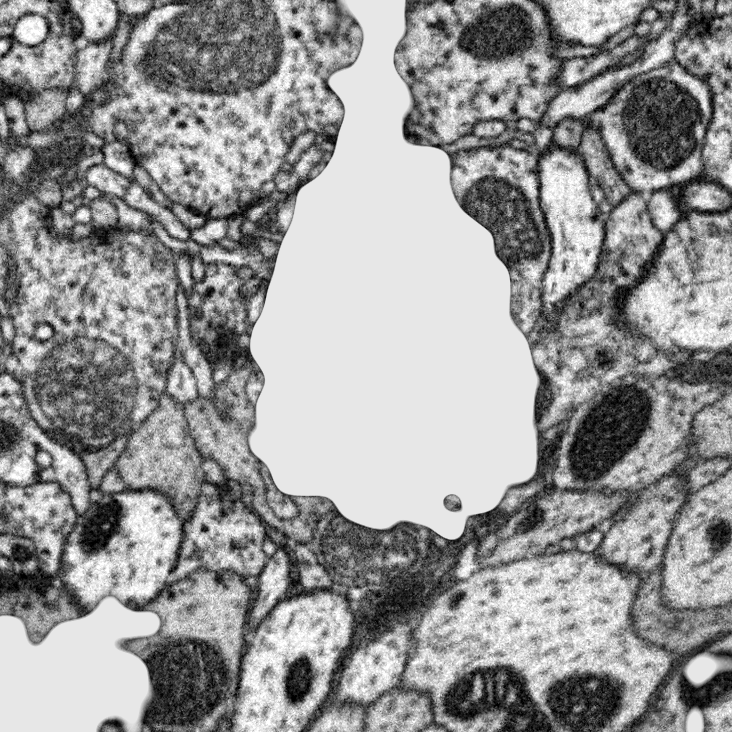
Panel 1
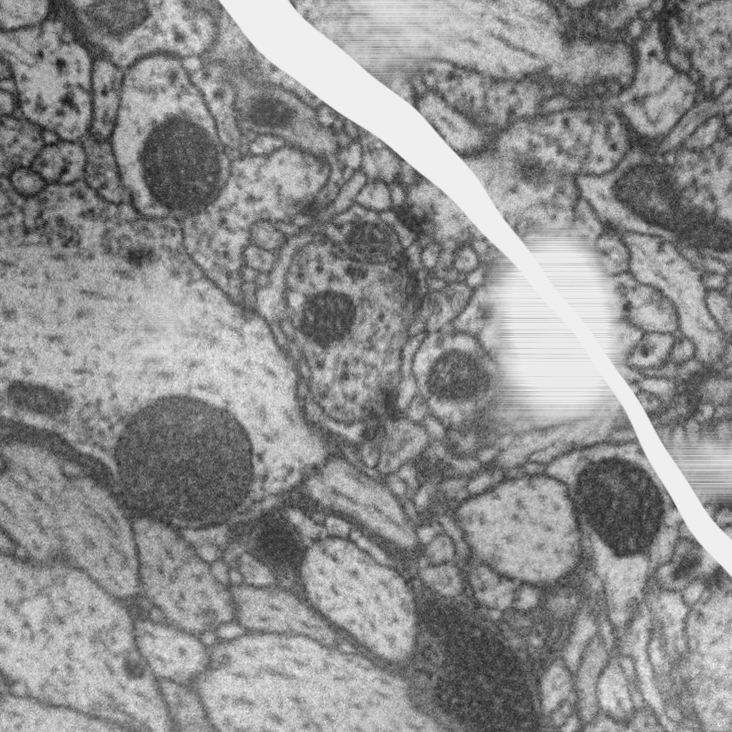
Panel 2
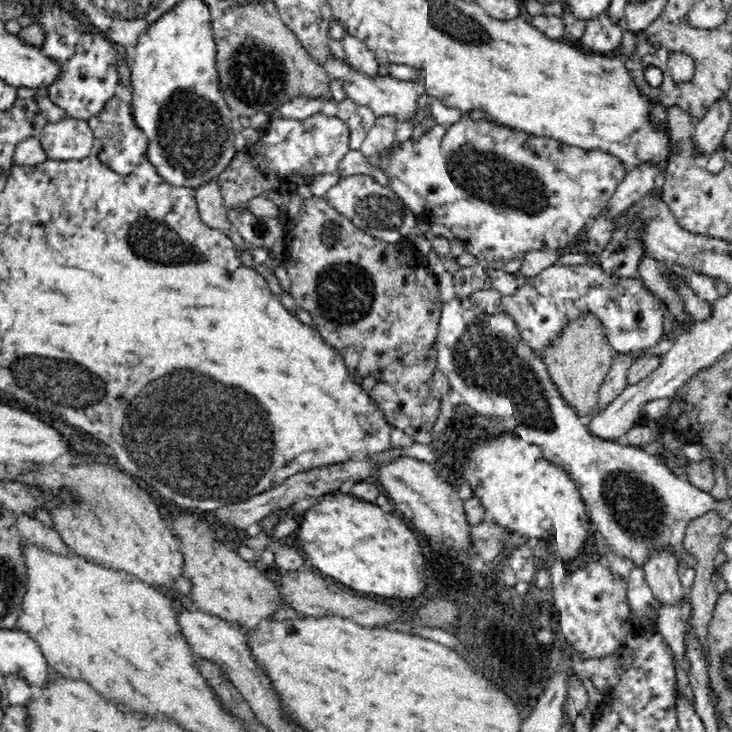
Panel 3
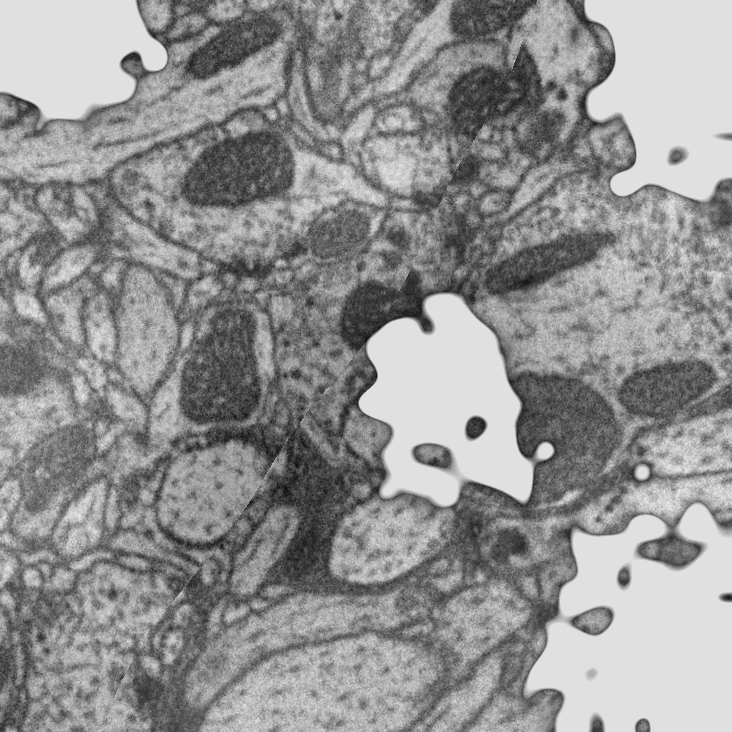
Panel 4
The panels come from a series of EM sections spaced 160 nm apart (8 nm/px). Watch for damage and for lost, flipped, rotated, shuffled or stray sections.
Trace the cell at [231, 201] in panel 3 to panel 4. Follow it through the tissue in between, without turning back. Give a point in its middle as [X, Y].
[406, 164]

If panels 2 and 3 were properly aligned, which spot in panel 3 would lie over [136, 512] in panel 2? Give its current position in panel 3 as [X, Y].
[152, 484]

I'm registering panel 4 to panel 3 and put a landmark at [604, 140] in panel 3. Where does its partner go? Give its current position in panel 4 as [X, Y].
[122, 139]

